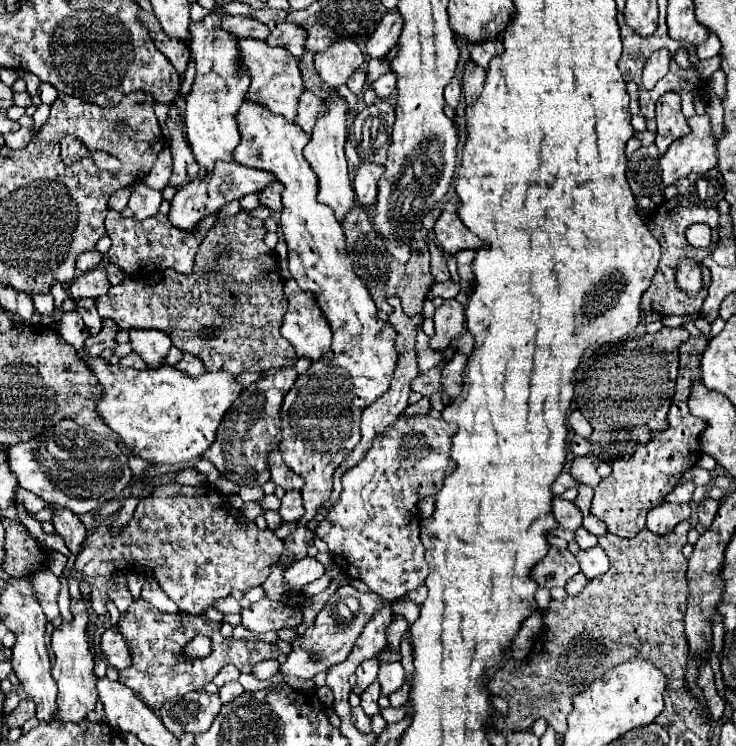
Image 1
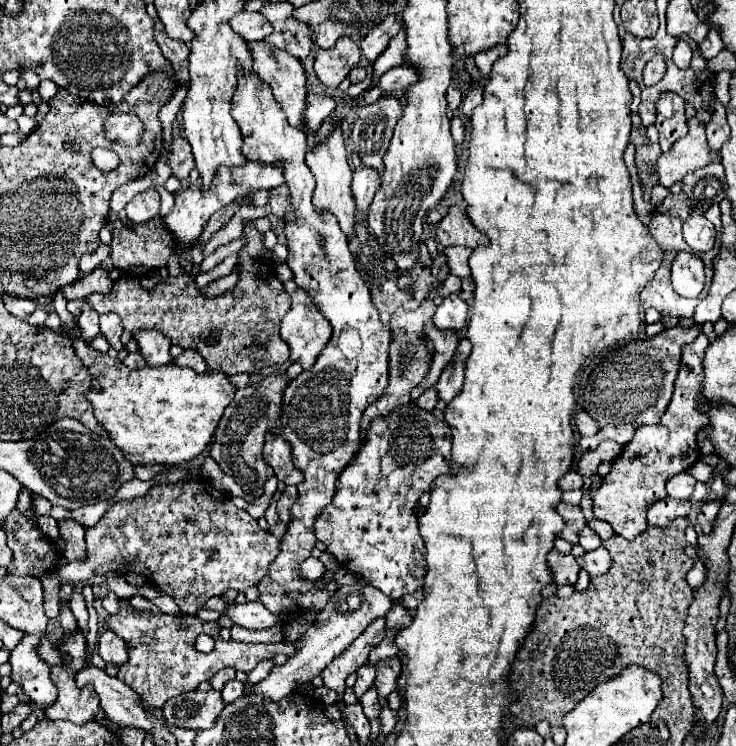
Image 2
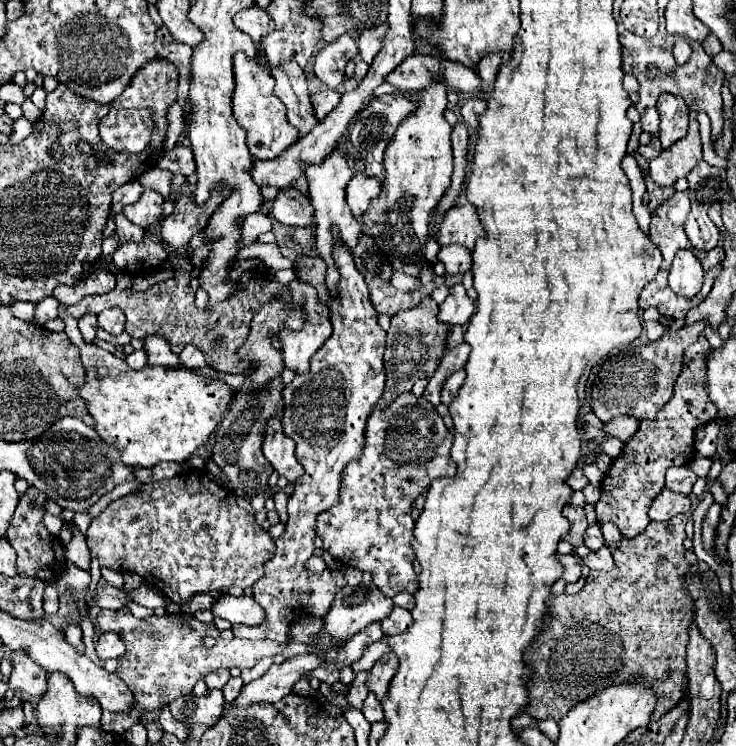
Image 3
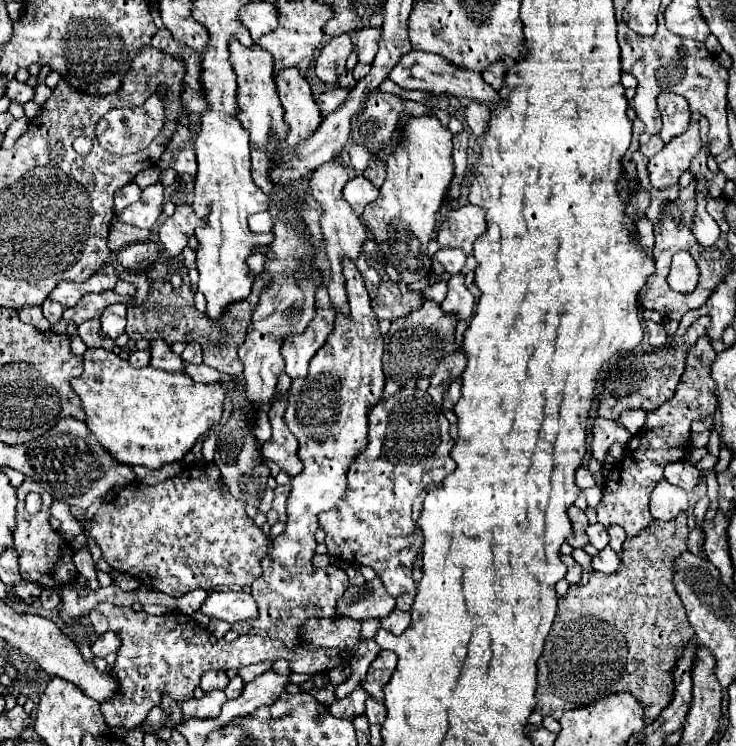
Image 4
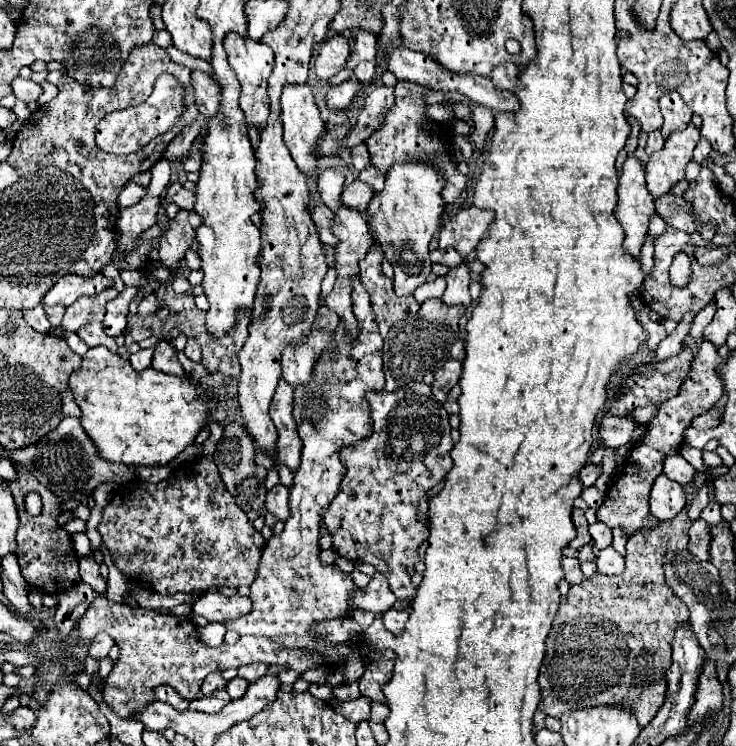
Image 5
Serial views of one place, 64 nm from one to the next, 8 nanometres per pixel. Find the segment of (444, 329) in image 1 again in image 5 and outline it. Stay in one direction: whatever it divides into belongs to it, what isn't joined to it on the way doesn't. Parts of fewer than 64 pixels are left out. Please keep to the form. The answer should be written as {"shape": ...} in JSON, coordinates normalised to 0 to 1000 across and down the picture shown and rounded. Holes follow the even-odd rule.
{"shape":[[[633,351],[625,357],[625,359],[614,359],[606,370],[606,378],[609,378],[609,386],[601,397],[601,405],[606,410],[620,410],[620,408],[628,408],[628,410],[639,410],[641,408],[641,399],[639,399],[639,391],[636,391],[636,381],[639,381],[639,362],[633,357]]]}

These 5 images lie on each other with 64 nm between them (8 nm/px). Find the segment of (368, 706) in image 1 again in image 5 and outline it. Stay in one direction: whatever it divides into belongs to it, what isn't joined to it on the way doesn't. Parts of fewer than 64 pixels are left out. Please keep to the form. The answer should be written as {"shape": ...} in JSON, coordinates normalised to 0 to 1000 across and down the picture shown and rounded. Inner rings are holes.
{"shape":[[[505,941],[505,954],[503,954],[503,965],[505,968],[522,968],[524,960],[527,960],[527,946],[524,944],[516,944],[516,941]]]}

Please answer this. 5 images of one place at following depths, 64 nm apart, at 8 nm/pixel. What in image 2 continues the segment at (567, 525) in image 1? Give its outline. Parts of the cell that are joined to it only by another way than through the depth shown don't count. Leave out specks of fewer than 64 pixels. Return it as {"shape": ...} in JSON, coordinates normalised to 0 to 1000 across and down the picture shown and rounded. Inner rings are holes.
{"shape":[[[761,673],[755,678],[755,686],[764,692],[764,697],[769,700],[766,710],[758,713],[761,721],[772,724],[774,729],[783,729],[785,727],[785,716],[788,716],[788,708],[796,705],[796,694],[788,684],[788,678],[780,678],[780,676],[769,676],[769,673]]]}

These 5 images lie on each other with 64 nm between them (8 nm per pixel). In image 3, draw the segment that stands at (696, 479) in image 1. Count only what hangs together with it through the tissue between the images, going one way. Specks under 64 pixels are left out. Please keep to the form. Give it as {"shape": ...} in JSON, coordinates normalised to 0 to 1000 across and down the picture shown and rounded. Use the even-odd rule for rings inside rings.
{"shape":[[[943,614],[943,617],[940,617],[935,625],[940,627],[940,633],[943,633],[946,638],[959,641],[959,638],[962,638],[962,633],[965,633],[967,617],[965,617],[965,614]]]}

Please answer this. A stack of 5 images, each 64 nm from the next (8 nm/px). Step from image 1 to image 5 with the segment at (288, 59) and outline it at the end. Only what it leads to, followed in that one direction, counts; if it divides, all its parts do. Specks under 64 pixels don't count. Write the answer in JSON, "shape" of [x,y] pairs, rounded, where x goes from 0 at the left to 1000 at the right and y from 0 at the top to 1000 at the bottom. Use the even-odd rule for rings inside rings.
{"shape":[[[389,113],[383,121],[380,137],[383,137],[380,161],[386,166],[386,193],[394,201],[394,209],[405,220],[408,231],[413,231],[416,236],[424,236],[429,231],[429,220],[432,220],[432,214],[427,209],[429,188],[440,180],[440,164],[435,158],[432,142],[427,137],[424,118],[418,113]]]}

